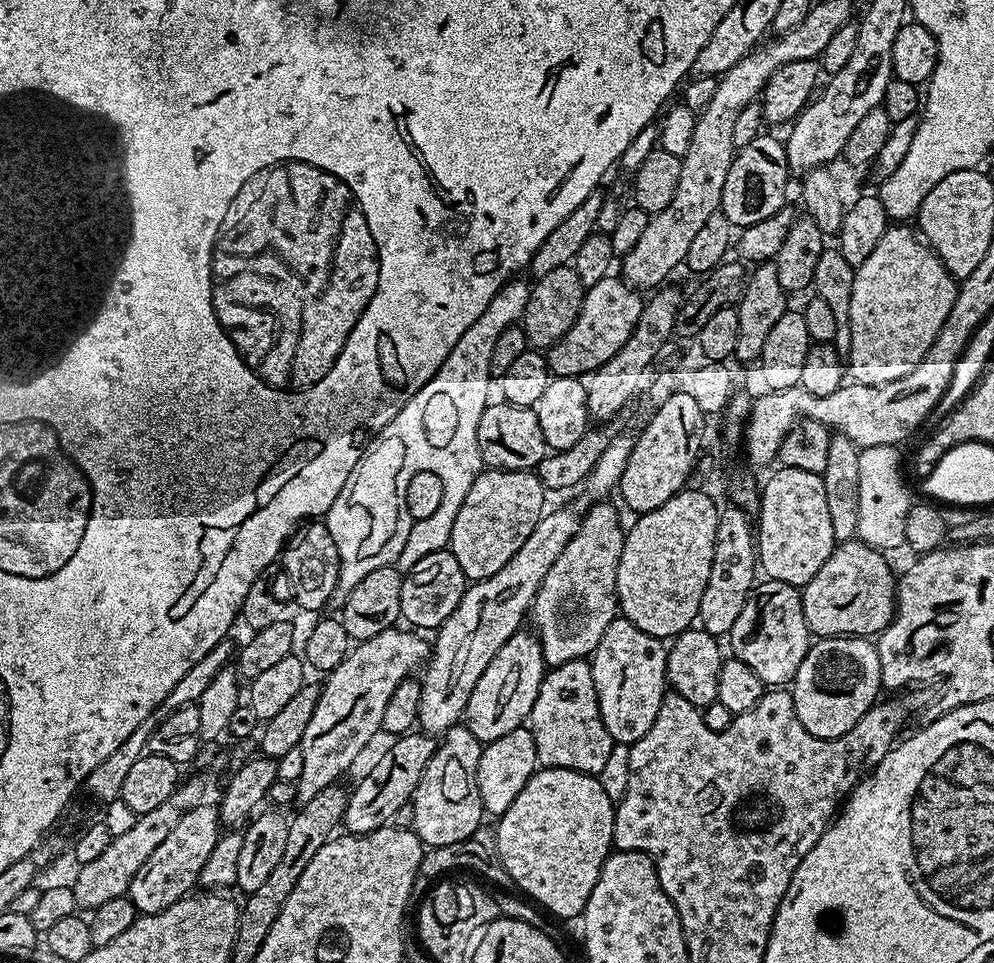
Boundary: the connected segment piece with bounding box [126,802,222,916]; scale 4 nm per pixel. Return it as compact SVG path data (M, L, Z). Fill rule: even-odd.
M205 802L182 814L182 818L178 818L178 826L174 826L154 854L146 858L138 874L134 874L134 882L130 882L126 895L134 902L137 913L153 916L189 895L197 887L202 870L210 854L214 854L214 846L221 835L220 809L215 803Z

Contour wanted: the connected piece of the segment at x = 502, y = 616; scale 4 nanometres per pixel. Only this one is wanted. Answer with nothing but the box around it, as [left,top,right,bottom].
[418,434,633,734]

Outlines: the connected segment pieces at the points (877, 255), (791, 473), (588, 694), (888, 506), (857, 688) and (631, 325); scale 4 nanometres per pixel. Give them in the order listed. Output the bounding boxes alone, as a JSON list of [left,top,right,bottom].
[[846,226,957,384],[758,469,838,589],[530,659,614,774],[856,444,914,550],[790,636,882,740],[547,274,645,378]]

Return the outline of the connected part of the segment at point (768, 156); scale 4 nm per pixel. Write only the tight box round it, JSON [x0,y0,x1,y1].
[719,134,790,229]

